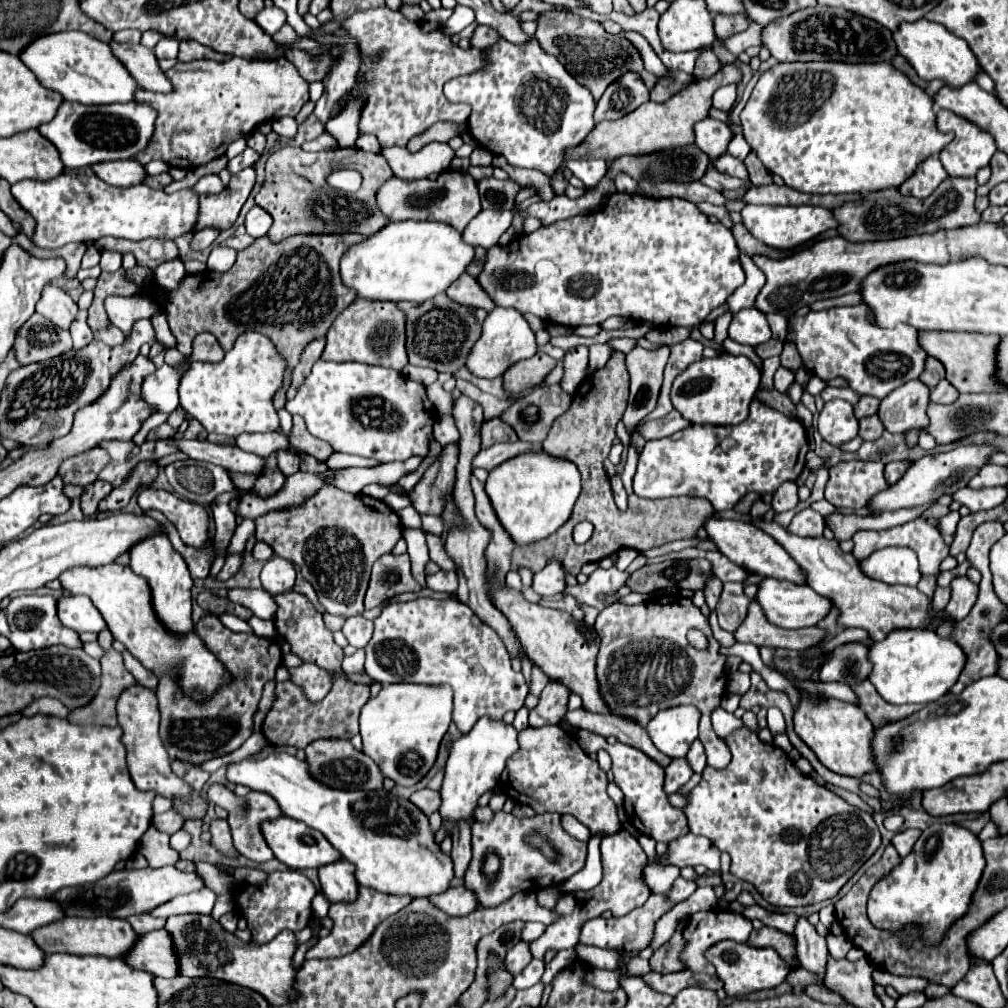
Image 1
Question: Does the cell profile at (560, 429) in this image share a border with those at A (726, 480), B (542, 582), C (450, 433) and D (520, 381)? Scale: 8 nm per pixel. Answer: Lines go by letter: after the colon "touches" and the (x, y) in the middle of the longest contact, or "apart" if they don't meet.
A: touches (678, 496)
B: touches (562, 565)
C: apart
D: apart

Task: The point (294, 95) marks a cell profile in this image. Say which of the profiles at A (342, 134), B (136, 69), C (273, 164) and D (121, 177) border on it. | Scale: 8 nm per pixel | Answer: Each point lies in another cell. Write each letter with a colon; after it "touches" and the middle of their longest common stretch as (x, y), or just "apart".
A: apart
B: touches (159, 91)
C: apart
D: touches (138, 162)

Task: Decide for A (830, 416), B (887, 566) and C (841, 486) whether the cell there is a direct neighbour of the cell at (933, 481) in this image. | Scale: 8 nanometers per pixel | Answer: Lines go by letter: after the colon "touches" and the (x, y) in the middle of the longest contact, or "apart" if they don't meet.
A: apart
B: apart
C: touches (878, 493)

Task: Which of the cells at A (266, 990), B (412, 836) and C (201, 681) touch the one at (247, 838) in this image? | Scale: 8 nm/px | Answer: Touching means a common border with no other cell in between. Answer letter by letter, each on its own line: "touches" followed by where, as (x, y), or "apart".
A: apart
B: touches (270, 797)
C: apart

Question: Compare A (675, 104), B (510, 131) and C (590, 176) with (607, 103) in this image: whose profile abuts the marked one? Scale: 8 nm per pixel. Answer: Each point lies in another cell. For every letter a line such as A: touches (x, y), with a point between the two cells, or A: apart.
A: touches (623, 115)
B: touches (593, 112)
C: apart

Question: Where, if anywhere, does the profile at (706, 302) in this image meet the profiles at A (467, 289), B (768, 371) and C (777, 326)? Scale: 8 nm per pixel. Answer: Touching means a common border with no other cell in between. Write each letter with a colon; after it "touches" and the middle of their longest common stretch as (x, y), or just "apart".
A: touches (486, 292)
B: apart
C: apart

